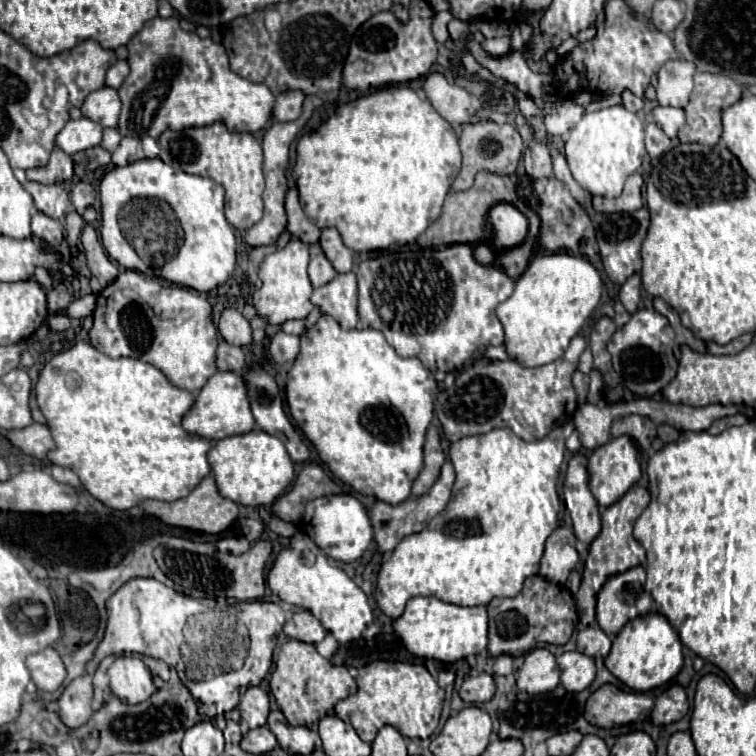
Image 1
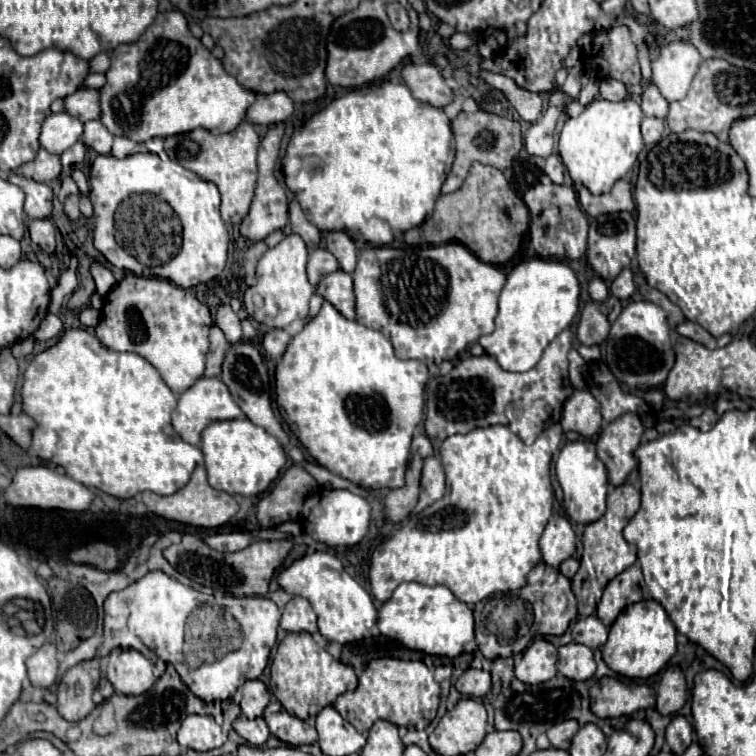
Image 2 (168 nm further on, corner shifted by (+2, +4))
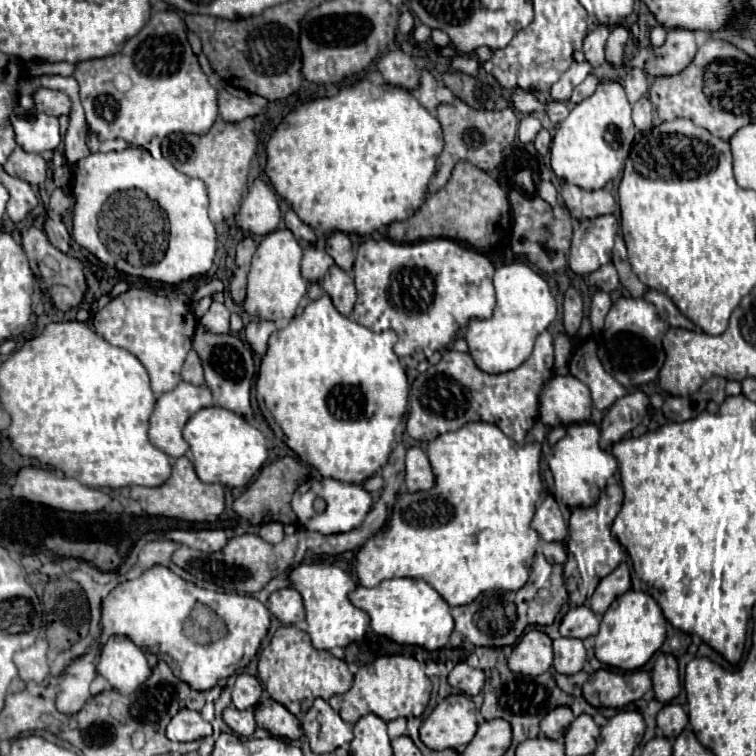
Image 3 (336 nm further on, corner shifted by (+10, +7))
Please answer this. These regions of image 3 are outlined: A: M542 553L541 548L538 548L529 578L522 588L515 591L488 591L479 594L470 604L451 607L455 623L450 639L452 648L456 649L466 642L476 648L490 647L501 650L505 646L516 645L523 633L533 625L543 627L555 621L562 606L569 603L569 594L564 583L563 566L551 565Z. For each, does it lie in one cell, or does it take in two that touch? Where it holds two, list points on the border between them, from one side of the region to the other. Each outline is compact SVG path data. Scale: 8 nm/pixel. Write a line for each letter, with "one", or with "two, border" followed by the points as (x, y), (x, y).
A: one

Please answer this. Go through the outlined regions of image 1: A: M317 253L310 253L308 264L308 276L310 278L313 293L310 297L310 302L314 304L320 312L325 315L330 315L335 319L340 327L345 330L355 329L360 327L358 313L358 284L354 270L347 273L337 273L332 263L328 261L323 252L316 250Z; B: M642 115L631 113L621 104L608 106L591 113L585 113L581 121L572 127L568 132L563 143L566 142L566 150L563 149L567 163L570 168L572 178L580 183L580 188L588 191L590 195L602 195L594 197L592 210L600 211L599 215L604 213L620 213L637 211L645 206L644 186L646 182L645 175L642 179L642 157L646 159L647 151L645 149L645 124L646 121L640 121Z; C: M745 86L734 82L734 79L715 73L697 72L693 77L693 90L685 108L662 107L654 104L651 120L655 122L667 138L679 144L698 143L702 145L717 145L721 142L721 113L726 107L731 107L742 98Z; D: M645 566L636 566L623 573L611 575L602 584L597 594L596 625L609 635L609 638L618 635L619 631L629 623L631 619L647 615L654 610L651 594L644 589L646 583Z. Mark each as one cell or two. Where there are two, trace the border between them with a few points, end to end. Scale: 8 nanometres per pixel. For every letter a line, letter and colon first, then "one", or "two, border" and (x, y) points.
A: two, border (337, 273), (328, 282), (313, 288)
B: two, border (641, 171), (635, 171), (625, 181), (623, 189), (617, 196), (611, 198), (601, 197)
C: two, border (685, 108), (685, 122), (677, 132), (677, 140)
D: one

